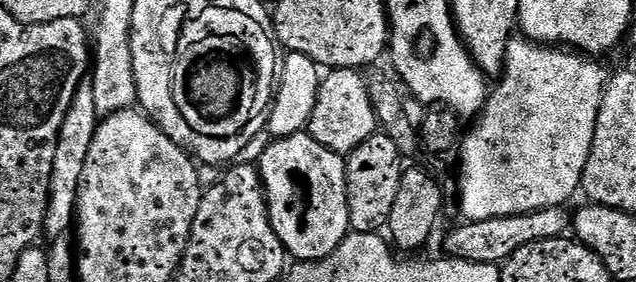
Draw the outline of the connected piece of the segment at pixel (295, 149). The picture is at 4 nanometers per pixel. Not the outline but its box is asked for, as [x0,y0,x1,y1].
[258,132,350,264]

